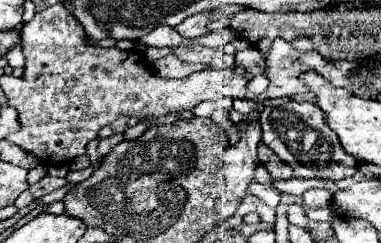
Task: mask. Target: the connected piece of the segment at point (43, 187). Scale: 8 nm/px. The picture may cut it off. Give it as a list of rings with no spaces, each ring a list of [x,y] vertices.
[[[45,175],[39,183],[31,185],[29,189],[31,189],[33,197],[35,197],[35,199],[39,199],[39,197],[43,197],[43,195],[47,195],[47,193],[51,193],[51,191],[55,191],[55,189],[63,187],[65,183],[67,183],[67,179],[63,179],[63,177],[51,177],[51,175]]]

